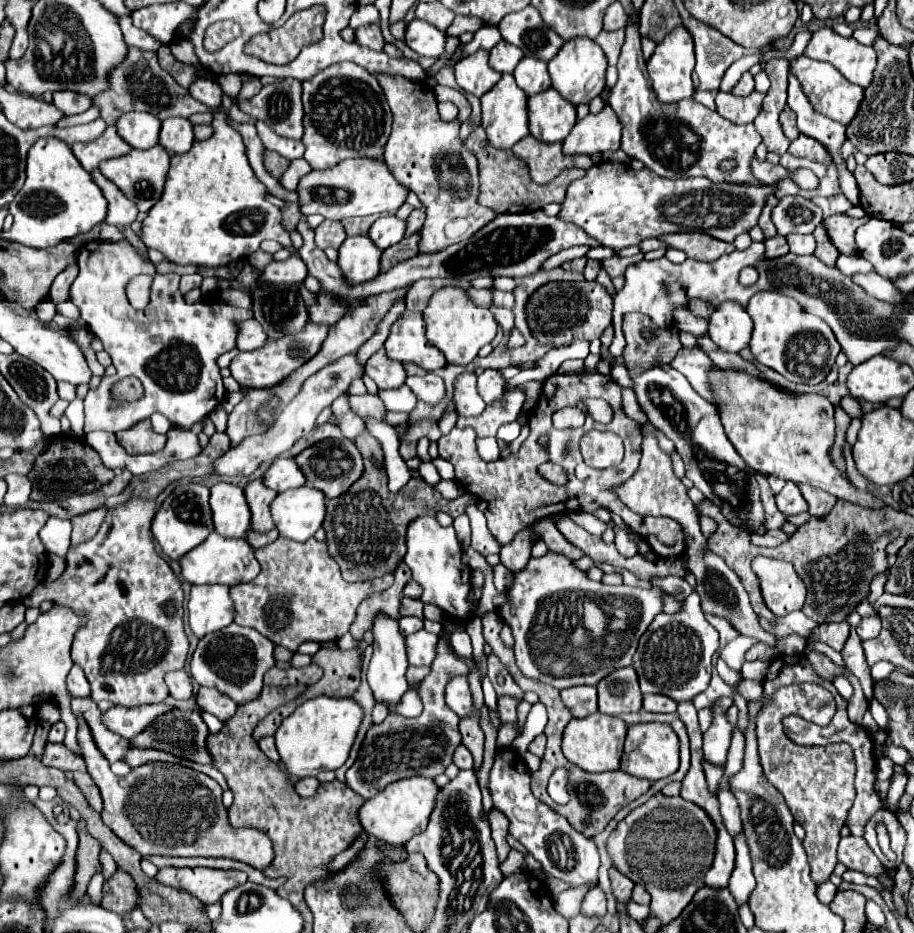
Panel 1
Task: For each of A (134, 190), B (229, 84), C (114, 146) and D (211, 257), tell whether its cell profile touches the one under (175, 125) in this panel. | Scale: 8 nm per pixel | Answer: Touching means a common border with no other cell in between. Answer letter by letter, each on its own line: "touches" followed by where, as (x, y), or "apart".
A: touches (165, 149)
B: apart
C: apart
D: touches (185, 152)

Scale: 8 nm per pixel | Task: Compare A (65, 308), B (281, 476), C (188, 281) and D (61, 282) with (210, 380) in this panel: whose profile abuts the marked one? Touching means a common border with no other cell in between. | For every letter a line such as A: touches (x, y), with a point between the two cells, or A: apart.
A: touches (76, 306)
B: apart
C: touches (179, 286)
D: touches (72, 283)

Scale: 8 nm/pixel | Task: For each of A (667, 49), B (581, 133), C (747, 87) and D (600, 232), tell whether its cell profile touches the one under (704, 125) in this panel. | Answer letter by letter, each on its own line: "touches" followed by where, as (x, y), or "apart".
A: touches (655, 92)
B: touches (620, 122)
C: apart
D: touches (698, 176)

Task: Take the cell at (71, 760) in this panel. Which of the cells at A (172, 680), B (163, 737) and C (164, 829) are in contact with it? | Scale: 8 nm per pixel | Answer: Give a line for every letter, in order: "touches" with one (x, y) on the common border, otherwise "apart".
A: apart
B: apart
C: touches (84, 763)

